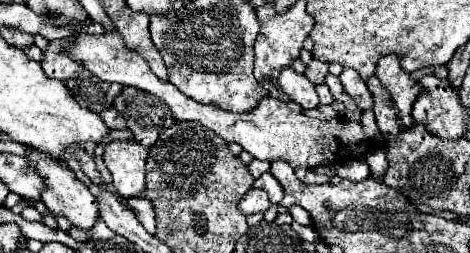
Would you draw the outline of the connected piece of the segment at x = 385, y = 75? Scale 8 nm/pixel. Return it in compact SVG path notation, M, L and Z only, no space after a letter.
M384 56L376 66L376 76L384 88L390 88L390 96L400 112L400 124L404 128L412 128L412 102L422 92L422 86L414 82L404 70L400 70L398 56Z

